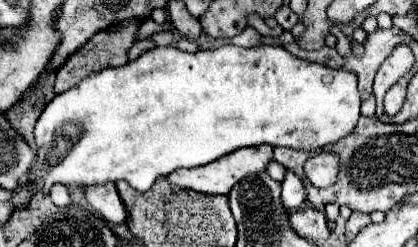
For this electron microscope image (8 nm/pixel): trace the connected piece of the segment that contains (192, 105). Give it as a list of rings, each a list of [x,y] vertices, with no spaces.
[[[156,46],[152,50],[142,52],[136,60],[118,66],[118,68],[106,68],[94,76],[88,76],[86,80],[82,80],[76,88],[70,88],[68,92],[62,92],[58,96],[54,96],[54,100],[44,108],[44,112],[40,114],[38,122],[36,122],[36,162],[32,166],[32,170],[26,174],[26,182],[32,182],[30,186],[22,186],[16,188],[16,202],[18,208],[26,208],[26,204],[30,202],[30,198],[36,194],[36,190],[44,190],[50,192],[50,186],[56,182],[62,184],[76,184],[76,186],[90,186],[90,184],[102,184],[102,182],[118,182],[118,180],[126,180],[134,190],[138,192],[146,192],[150,190],[150,186],[156,182],[156,178],[160,176],[168,176],[170,172],[178,170],[178,168],[196,168],[196,166],[204,166],[210,164],[212,160],[218,160],[234,150],[246,148],[246,146],[260,146],[260,144],[270,144],[270,146],[288,146],[288,148],[296,148],[296,150],[316,150],[322,148],[326,144],[338,142],[340,138],[348,136],[354,130],[354,124],[360,118],[360,102],[358,102],[358,82],[356,76],[352,72],[346,70],[330,70],[324,68],[322,64],[310,64],[304,62],[296,56],[292,56],[286,48],[282,46],[258,46],[258,48],[242,48],[242,46],[220,46],[216,50],[208,50],[208,52],[182,52],[176,46]]]

